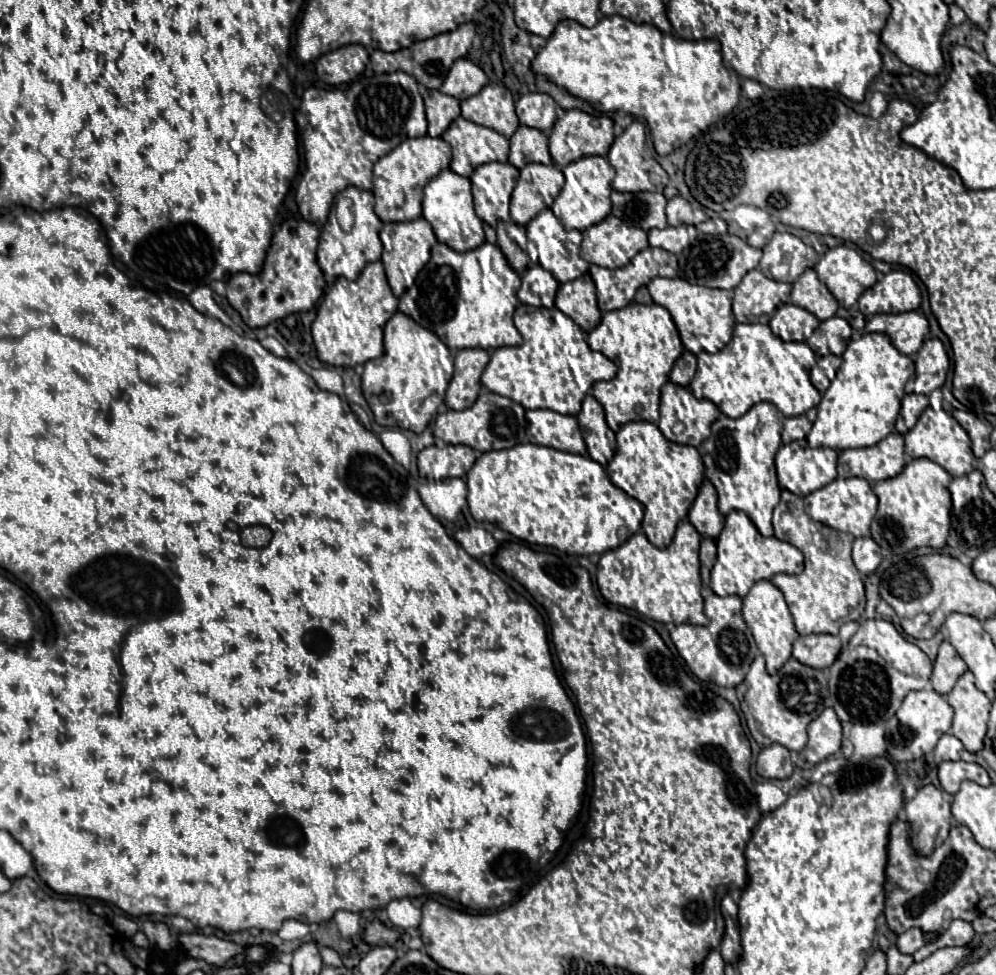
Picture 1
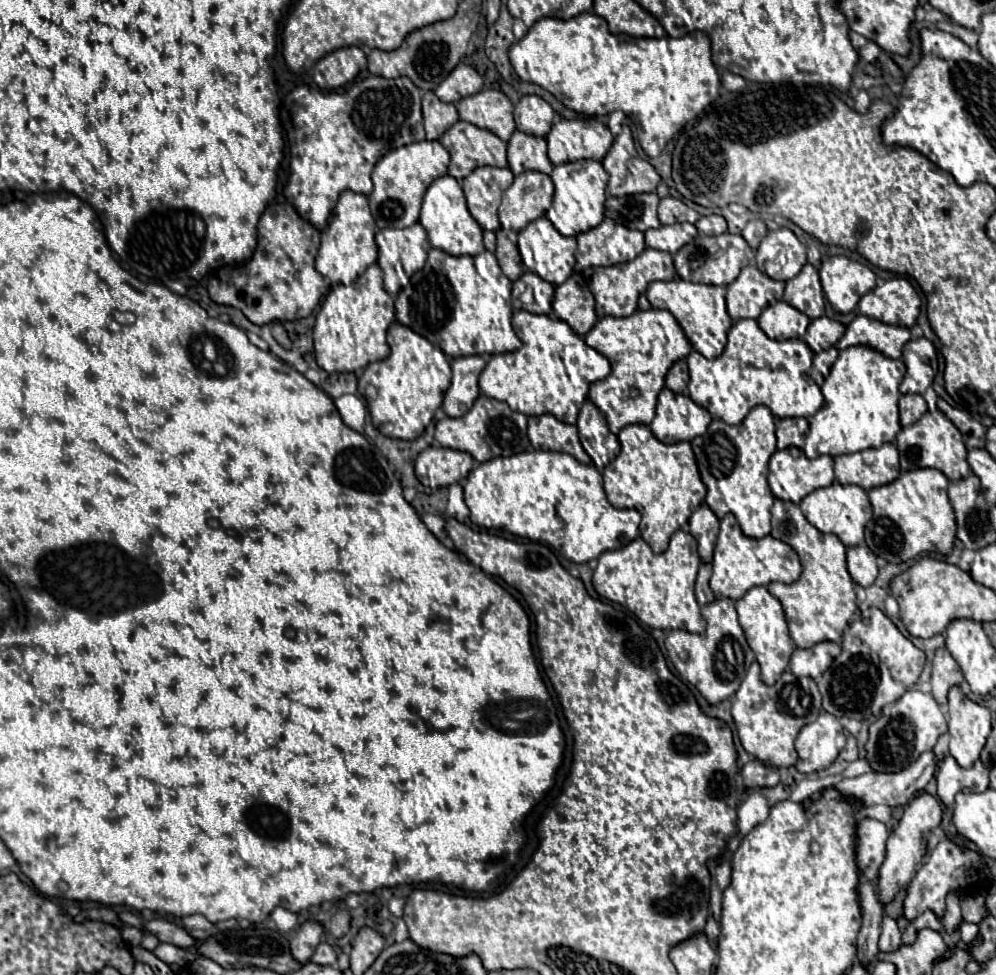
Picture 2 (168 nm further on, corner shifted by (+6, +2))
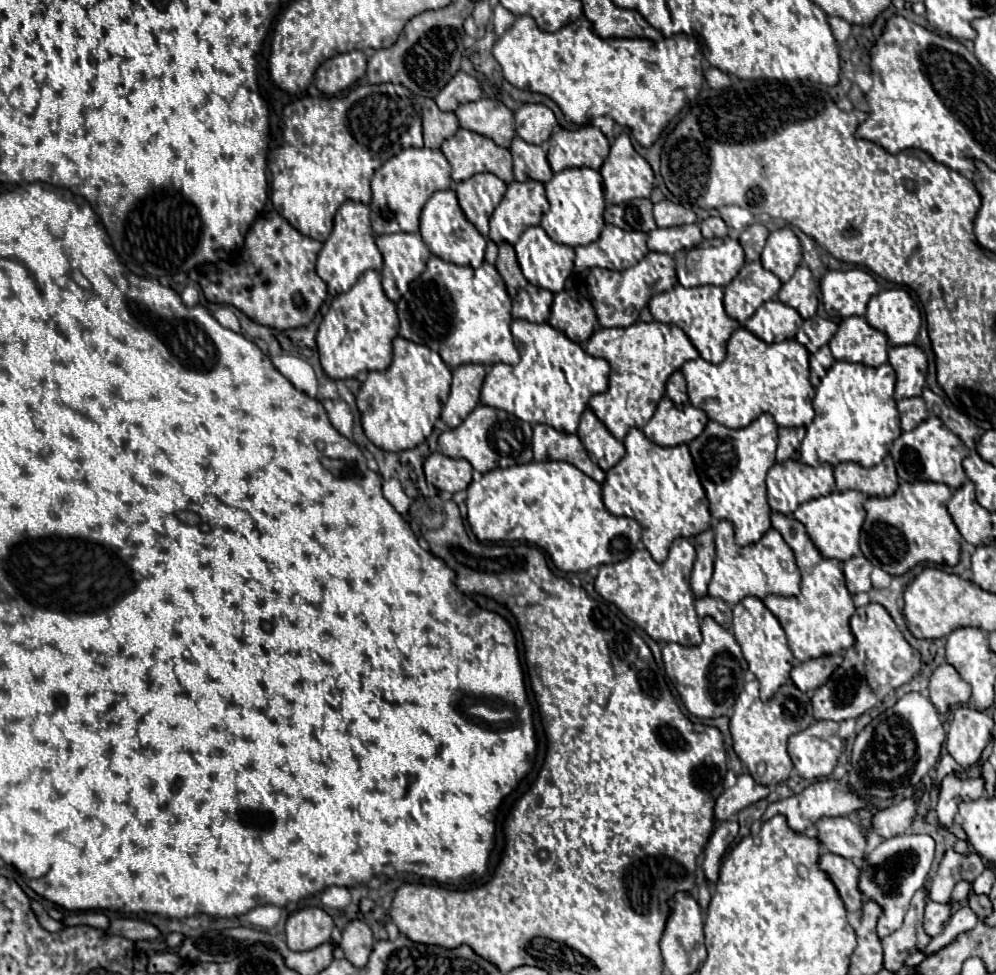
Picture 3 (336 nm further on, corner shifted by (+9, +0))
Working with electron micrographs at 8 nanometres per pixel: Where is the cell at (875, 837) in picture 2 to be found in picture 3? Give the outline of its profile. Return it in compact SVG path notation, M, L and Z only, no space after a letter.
M822 817L820 821L816 821L814 827L816 839L826 851L842 855L846 859L864 857L866 835L848 817Z

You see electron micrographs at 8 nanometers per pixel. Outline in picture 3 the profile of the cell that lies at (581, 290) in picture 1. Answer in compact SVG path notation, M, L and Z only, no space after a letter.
M572 291L556 293L548 323L576 343L588 341L588 337L594 333L598 325L590 301Z

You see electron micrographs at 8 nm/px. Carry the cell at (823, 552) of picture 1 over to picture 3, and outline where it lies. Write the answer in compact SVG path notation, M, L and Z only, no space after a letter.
M772 515L772 527L780 531L784 541L792 547L796 555L796 565L802 573L802 591L798 597L778 597L768 595L764 605L772 611L772 615L780 621L782 629L788 637L788 647L796 661L804 663L808 659L816 659L822 655L838 655L854 645L854 635L850 631L850 617L856 611L852 595L846 589L842 563L836 559L824 559L820 551L814 547L806 529L792 515Z

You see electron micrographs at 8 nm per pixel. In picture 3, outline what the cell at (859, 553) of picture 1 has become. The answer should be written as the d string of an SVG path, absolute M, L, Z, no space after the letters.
M856 555L850 561L844 563L844 575L846 575L846 587L852 595L862 593L862 591L870 591L872 583L870 583L870 573L872 573L872 565L870 561L866 561L866 557Z

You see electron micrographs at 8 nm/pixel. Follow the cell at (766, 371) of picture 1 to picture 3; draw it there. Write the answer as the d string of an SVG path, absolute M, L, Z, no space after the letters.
M740 327L728 339L728 353L722 363L712 365L698 357L684 363L680 371L688 383L690 403L724 427L742 429L762 413L770 413L778 427L806 427L814 419L809 356L806 347L796 339L768 345Z

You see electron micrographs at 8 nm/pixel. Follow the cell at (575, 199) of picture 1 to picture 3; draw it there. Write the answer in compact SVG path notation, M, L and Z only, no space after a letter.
M582 167L582 169L566 169L556 173L546 185L546 197L550 201L548 215L542 217L542 229L548 237L556 243L578 247L594 243L602 229L604 229L604 191L602 191L602 177L598 171Z

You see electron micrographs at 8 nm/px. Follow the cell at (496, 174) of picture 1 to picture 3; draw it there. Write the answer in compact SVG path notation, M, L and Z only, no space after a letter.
M478 173L466 181L452 185L458 195L458 205L466 219L488 237L488 219L494 207L506 193L506 183L492 173Z

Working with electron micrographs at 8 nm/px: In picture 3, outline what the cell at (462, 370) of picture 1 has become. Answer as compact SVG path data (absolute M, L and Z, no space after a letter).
M460 365L452 371L452 389L450 397L442 409L440 419L448 425L448 429L458 427L468 413L478 405L480 401L480 387L486 377L486 369L482 365Z

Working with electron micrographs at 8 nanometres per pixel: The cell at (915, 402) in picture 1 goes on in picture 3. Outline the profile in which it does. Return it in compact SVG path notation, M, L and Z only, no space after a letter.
M908 397L898 401L898 411L900 411L900 427L902 431L914 429L918 423L922 423L928 417L926 405L922 397Z

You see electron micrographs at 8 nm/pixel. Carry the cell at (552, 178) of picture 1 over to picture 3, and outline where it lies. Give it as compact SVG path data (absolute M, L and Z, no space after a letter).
M524 181L524 183L510 183L508 191L504 193L500 205L494 209L489 220L489 238L499 245L502 242L514 245L526 227L538 225L542 215L548 211L548 199L544 185L538 181Z

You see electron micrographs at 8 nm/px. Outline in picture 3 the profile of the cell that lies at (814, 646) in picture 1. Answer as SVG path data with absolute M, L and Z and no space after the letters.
M826 655L826 657L818 657L818 659L810 659L810 661L794 665L790 677L794 685L806 693L806 691L822 687L830 679L834 669L836 669L834 657Z

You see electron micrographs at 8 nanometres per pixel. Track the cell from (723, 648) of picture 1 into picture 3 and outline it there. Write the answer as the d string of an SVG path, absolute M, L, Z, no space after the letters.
M712 617L702 619L702 637L704 641L698 647L668 643L662 649L664 671L678 689L682 703L694 717L716 719L728 715L728 709L744 689L744 673L748 671L748 663L742 657L740 645L736 643L734 635L718 625Z

